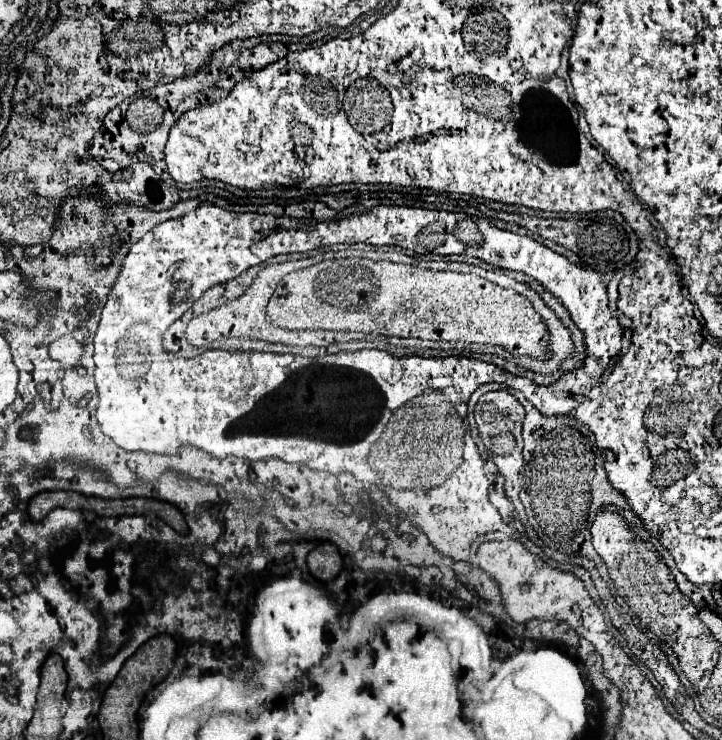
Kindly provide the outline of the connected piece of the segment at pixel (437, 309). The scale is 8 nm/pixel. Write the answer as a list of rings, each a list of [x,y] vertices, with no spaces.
[[[368,258],[322,260],[310,268],[284,276],[278,282],[266,310],[268,318],[276,326],[290,330],[356,330],[364,334],[376,332],[398,338],[414,336],[426,340],[464,340],[476,344],[498,344],[518,356],[530,354],[544,358],[548,354],[548,330],[534,312],[530,300],[476,274],[422,270],[410,264],[374,262]]]

